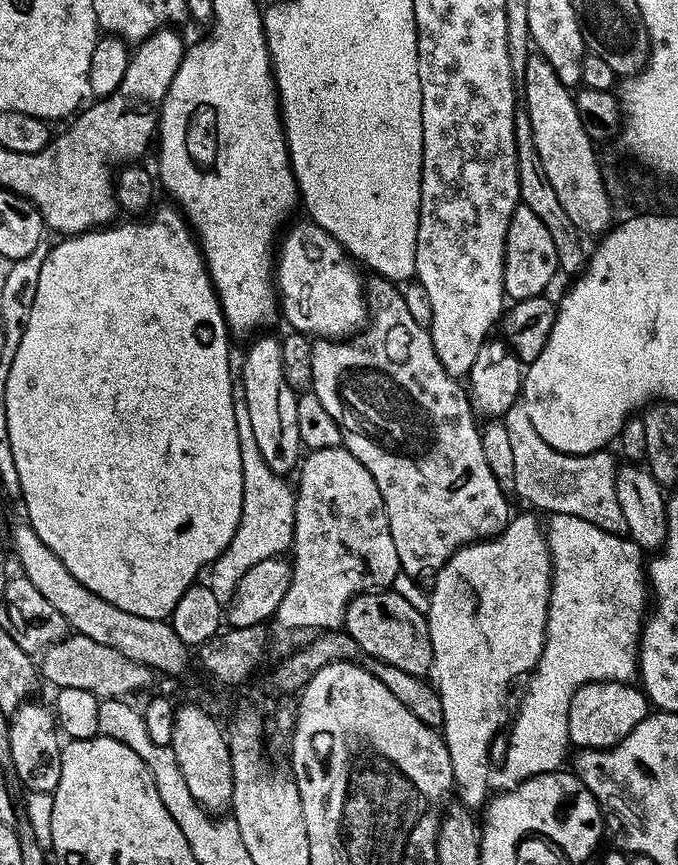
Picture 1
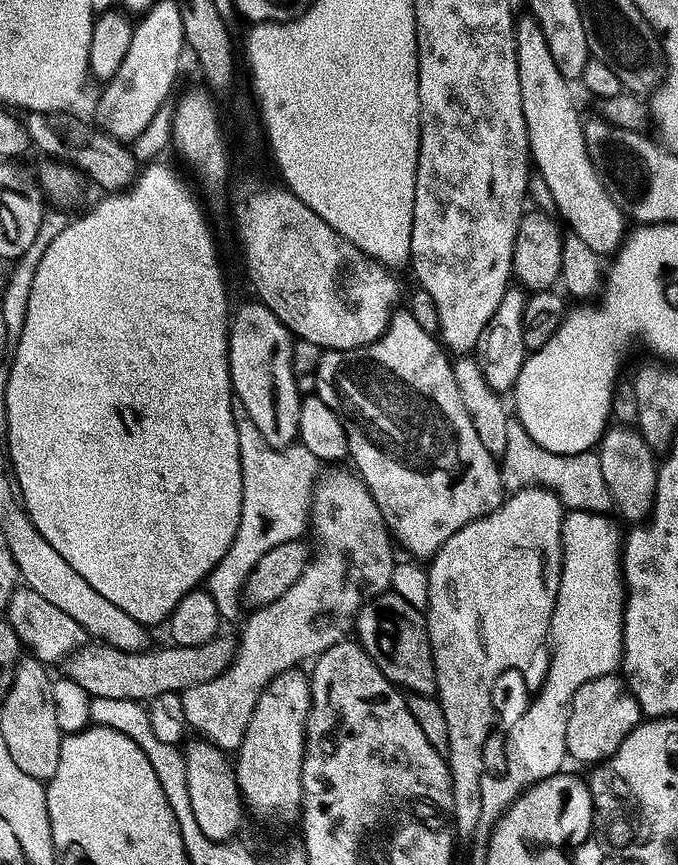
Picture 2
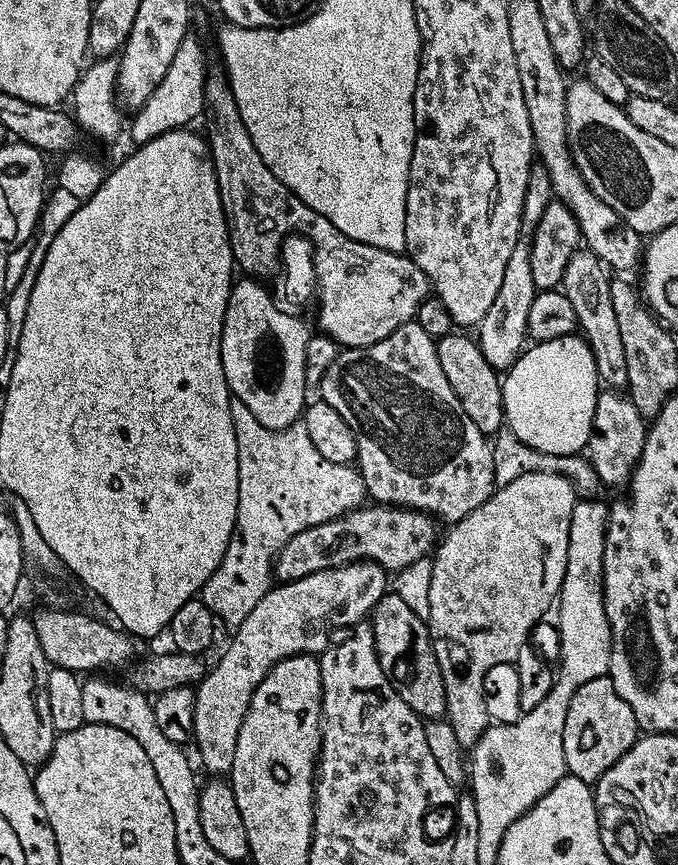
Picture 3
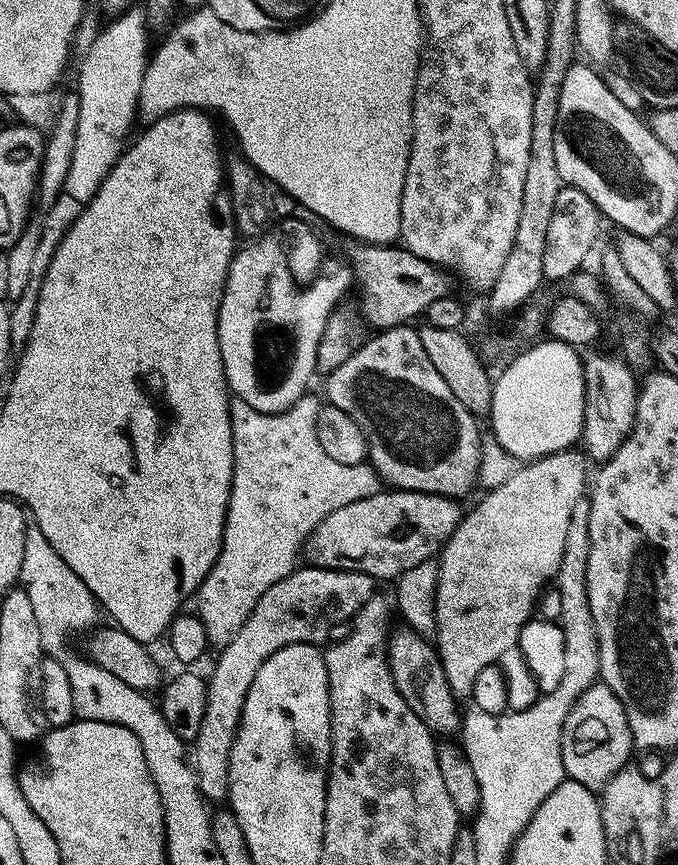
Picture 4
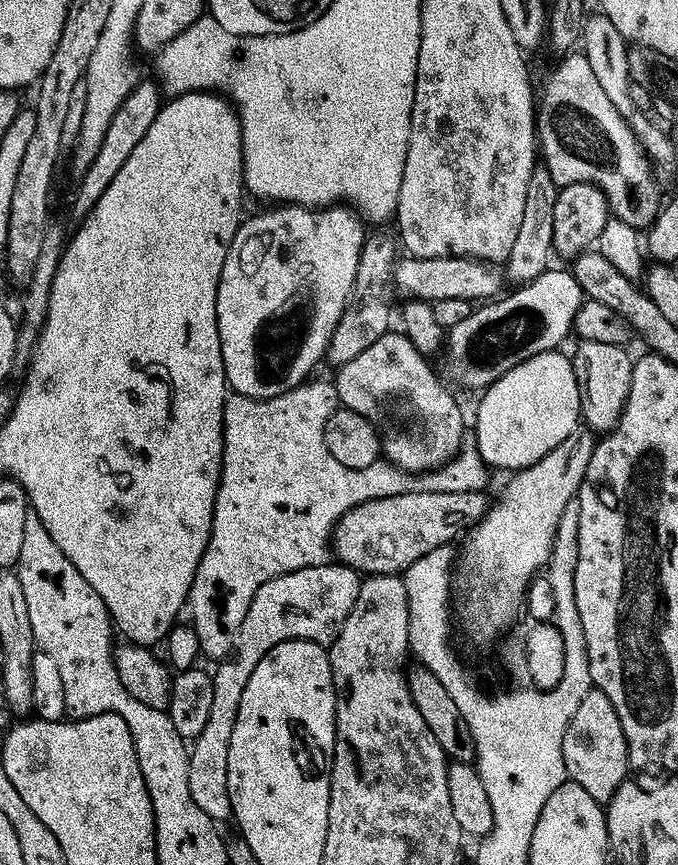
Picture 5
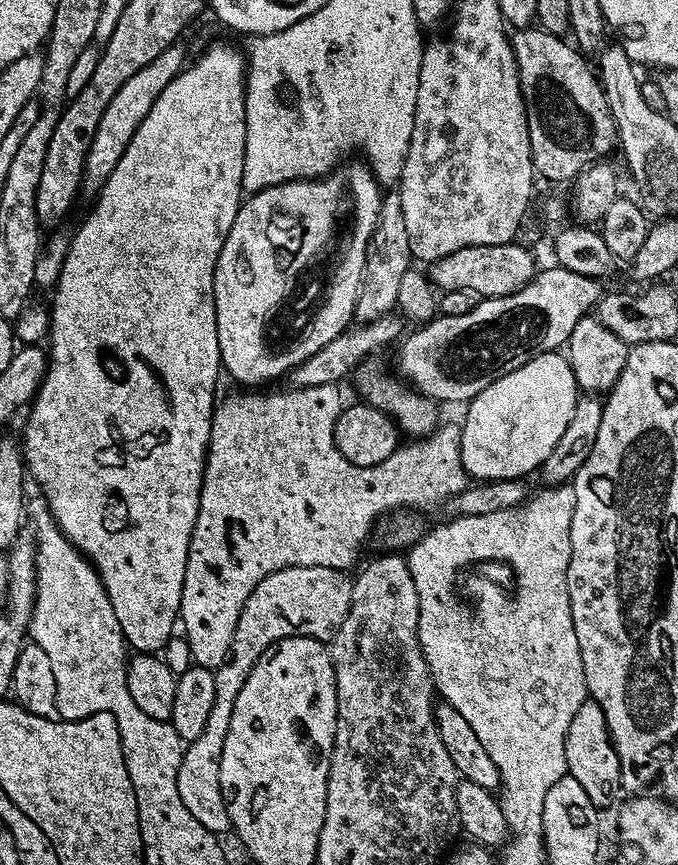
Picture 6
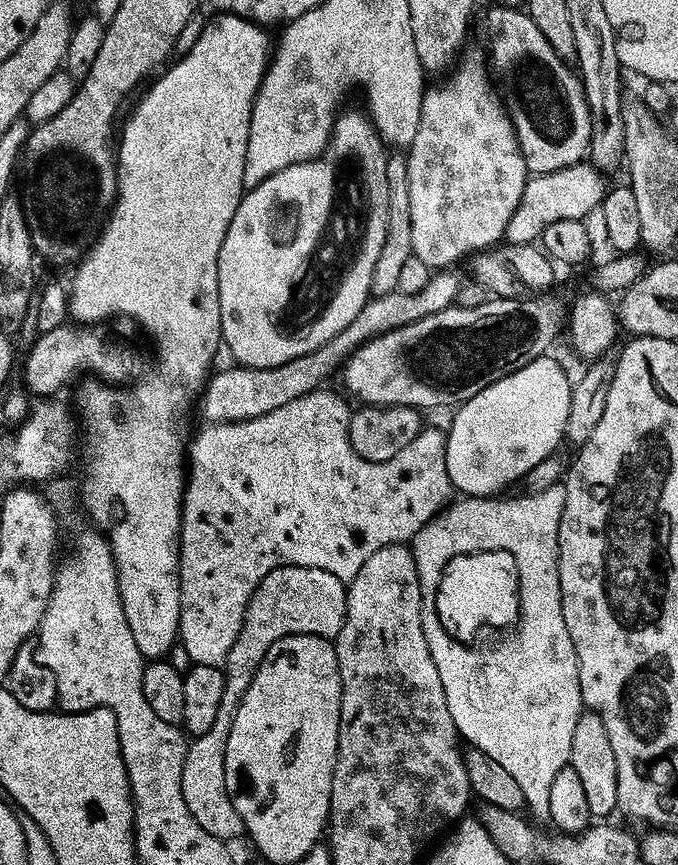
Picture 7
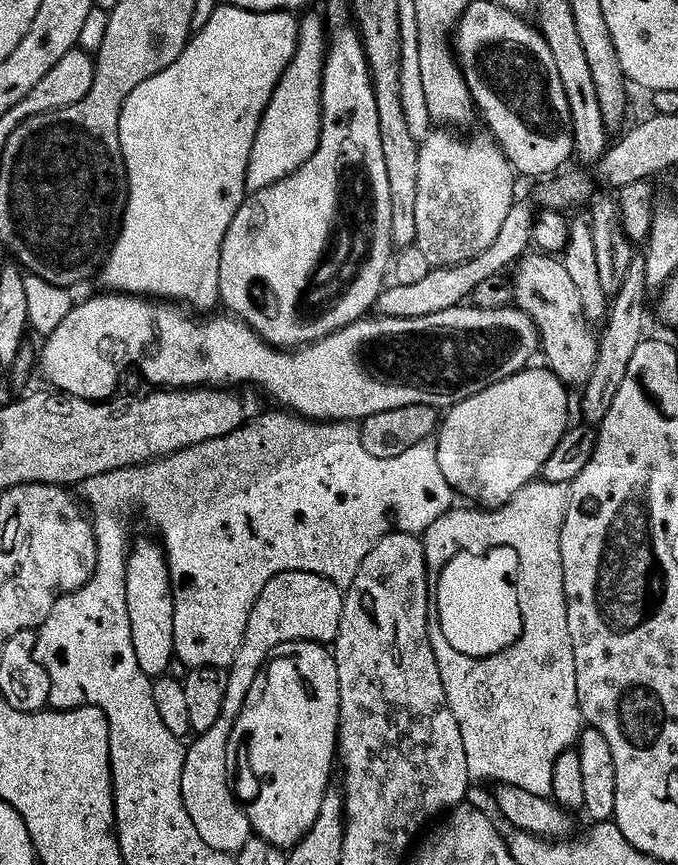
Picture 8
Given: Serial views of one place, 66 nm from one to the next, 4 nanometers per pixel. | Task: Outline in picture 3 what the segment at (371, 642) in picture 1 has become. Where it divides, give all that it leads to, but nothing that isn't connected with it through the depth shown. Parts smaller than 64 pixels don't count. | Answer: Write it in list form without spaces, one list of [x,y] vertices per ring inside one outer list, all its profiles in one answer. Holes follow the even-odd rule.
[[[386,594],[372,608],[370,623],[374,634],[374,650],[382,666],[382,674],[394,686],[398,698],[410,706],[421,718],[440,718],[446,710],[446,686],[442,682],[442,670],[434,654],[432,639],[425,617],[414,614],[402,598]]]

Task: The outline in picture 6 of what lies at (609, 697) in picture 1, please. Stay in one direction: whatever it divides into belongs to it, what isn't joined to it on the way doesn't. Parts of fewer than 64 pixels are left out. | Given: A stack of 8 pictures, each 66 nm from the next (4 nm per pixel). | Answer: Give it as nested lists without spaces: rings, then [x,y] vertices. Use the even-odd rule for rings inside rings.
[[[591,698],[584,700],[582,706],[578,706],[578,714],[574,714],[568,727],[566,762],[568,763],[567,775],[578,778],[590,802],[598,806],[611,802],[612,795],[620,788],[620,762],[616,748],[612,744],[606,714],[602,712],[602,706]]]

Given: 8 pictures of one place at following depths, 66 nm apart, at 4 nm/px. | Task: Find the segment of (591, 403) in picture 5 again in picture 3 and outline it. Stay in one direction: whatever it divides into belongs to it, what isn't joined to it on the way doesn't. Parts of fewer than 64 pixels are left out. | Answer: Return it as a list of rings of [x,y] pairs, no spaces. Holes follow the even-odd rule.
[[[611,390],[601,391],[596,399],[594,426],[591,438],[588,439],[586,458],[591,462],[592,469],[598,474],[603,487],[623,489],[628,486],[645,448],[647,429],[647,423],[638,414],[629,397]]]

